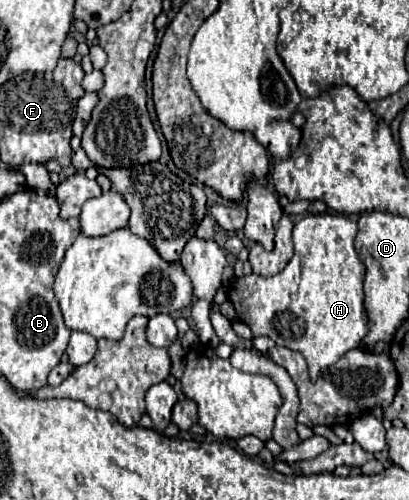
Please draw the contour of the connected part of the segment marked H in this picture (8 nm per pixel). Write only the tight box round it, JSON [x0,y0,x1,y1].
[229,215,367,381]

